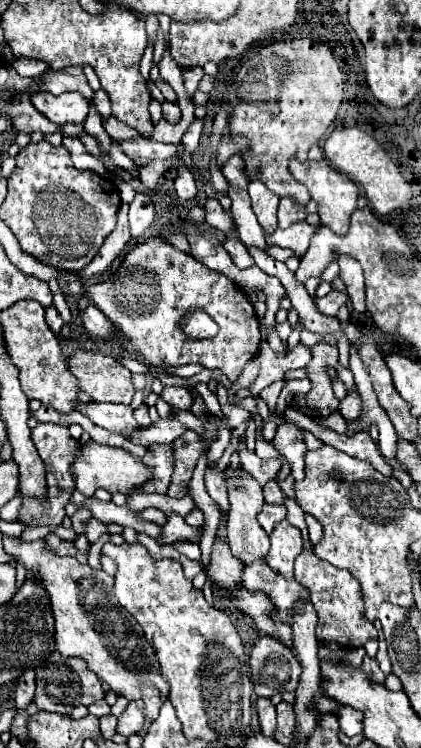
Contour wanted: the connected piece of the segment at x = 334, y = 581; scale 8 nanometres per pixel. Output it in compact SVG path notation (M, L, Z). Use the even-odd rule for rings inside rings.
M304 551L296 559L294 577L310 591L310 601L318 613L316 637L320 641L334 641L342 647L362 647L370 639L378 639L376 627L364 617L364 603L360 593L360 583L346 569L338 569L322 559L318 559L312 551Z

